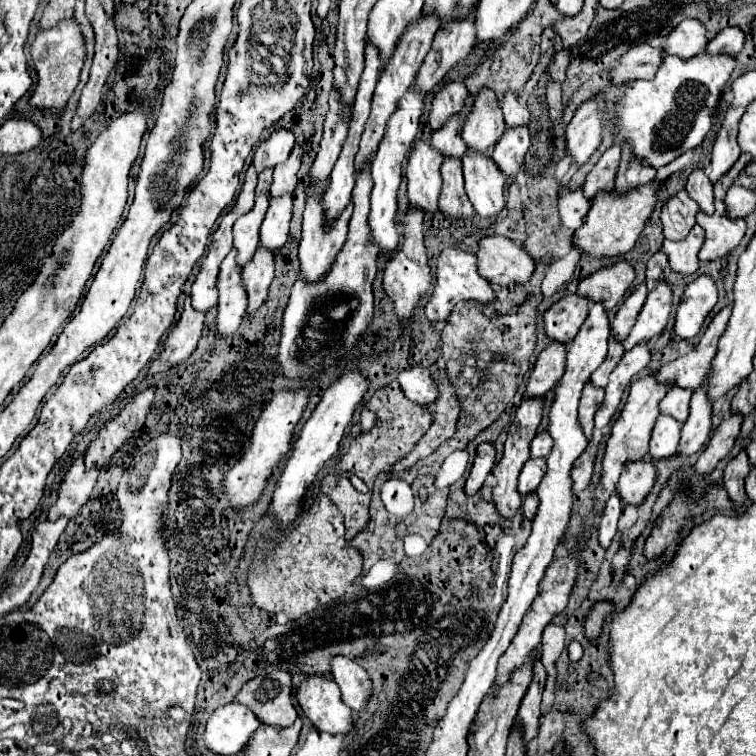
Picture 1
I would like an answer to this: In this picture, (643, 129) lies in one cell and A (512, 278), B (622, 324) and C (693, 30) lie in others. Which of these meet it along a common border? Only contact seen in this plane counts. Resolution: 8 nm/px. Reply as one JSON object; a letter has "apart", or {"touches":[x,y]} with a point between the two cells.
{"A":"apart","B":"apart","C":{"touches":[690,56]}}

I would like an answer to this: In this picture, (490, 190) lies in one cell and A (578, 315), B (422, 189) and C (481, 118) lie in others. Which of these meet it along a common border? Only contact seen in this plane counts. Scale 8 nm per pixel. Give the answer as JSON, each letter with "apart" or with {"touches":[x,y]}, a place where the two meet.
{"A":"apart","B":"apart","C":{"touches":[478,152]}}

